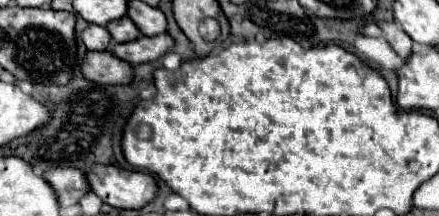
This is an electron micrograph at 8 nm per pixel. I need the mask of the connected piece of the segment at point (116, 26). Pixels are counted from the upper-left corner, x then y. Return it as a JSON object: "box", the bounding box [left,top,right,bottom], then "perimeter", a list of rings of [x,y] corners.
{"box":[107,16,139,42],"perimeter":[[[127,16],[109,22],[107,24],[107,30],[109,30],[109,34],[111,34],[111,38],[115,42],[127,42],[127,40],[135,40],[139,36],[137,26]]]}

